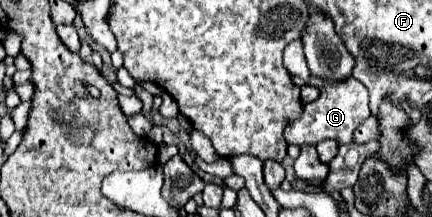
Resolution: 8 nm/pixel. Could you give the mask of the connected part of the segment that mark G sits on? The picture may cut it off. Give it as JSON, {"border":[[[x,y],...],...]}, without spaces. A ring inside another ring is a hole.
{"border":[[[294,40],[284,50],[284,66],[290,74],[300,76],[306,84],[316,86],[320,90],[320,98],[306,104],[304,112],[298,120],[286,126],[284,138],[288,144],[312,144],[316,146],[322,140],[336,140],[338,144],[350,144],[354,130],[370,116],[368,108],[368,90],[352,76],[348,76],[342,82],[334,80],[320,80],[320,76],[310,76],[310,70],[306,68],[306,58],[302,56],[302,42]]]}

